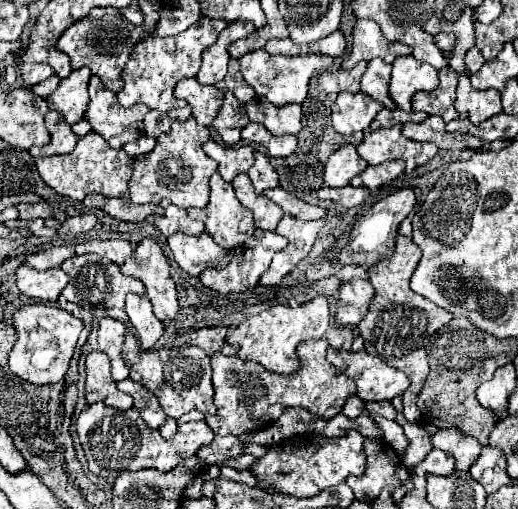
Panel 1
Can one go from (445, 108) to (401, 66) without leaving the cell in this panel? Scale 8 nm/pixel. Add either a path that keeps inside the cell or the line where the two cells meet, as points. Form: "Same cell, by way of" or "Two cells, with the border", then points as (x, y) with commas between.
Two cells, with the border (411, 110), (412, 97), (418, 91), (430, 92), (436, 89), (436, 87), (439, 85), (438, 71)

